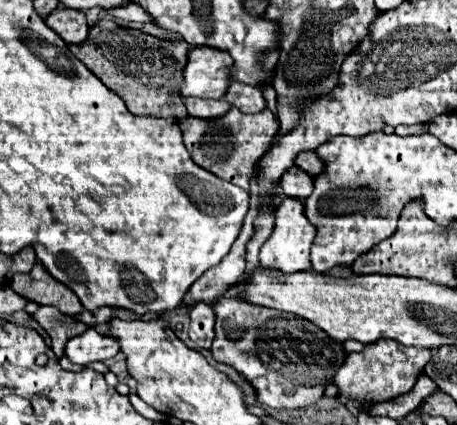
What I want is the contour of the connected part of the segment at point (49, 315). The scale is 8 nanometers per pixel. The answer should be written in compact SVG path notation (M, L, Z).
M41 305L31 317L51 335L51 339L53 339L51 347L53 347L57 359L63 355L65 345L71 337L81 335L85 329L89 329L89 325L85 325L83 321L77 321L73 315L59 313L59 309L55 309L51 305Z

